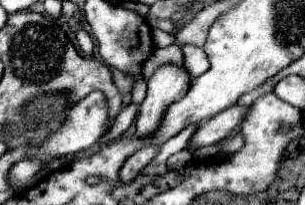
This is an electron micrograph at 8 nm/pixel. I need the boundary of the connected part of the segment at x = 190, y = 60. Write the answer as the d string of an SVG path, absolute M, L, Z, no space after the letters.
M185 46L183 48L183 54L185 54L185 68L187 68L191 80L197 78L197 76L201 76L209 68L209 60L207 60L203 48Z

